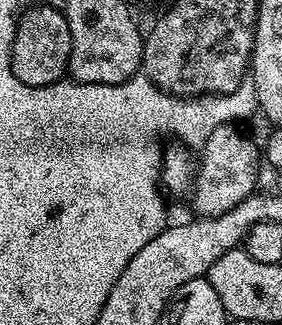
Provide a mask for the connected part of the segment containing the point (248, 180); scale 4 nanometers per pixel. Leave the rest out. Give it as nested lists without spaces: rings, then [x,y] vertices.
[[[223,123],[210,133],[204,146],[198,151],[198,168],[194,186],[190,192],[192,207],[197,216],[209,219],[226,213],[237,207],[244,199],[251,197],[257,190],[256,178],[262,167],[262,151],[255,147],[242,132],[239,126]]]

